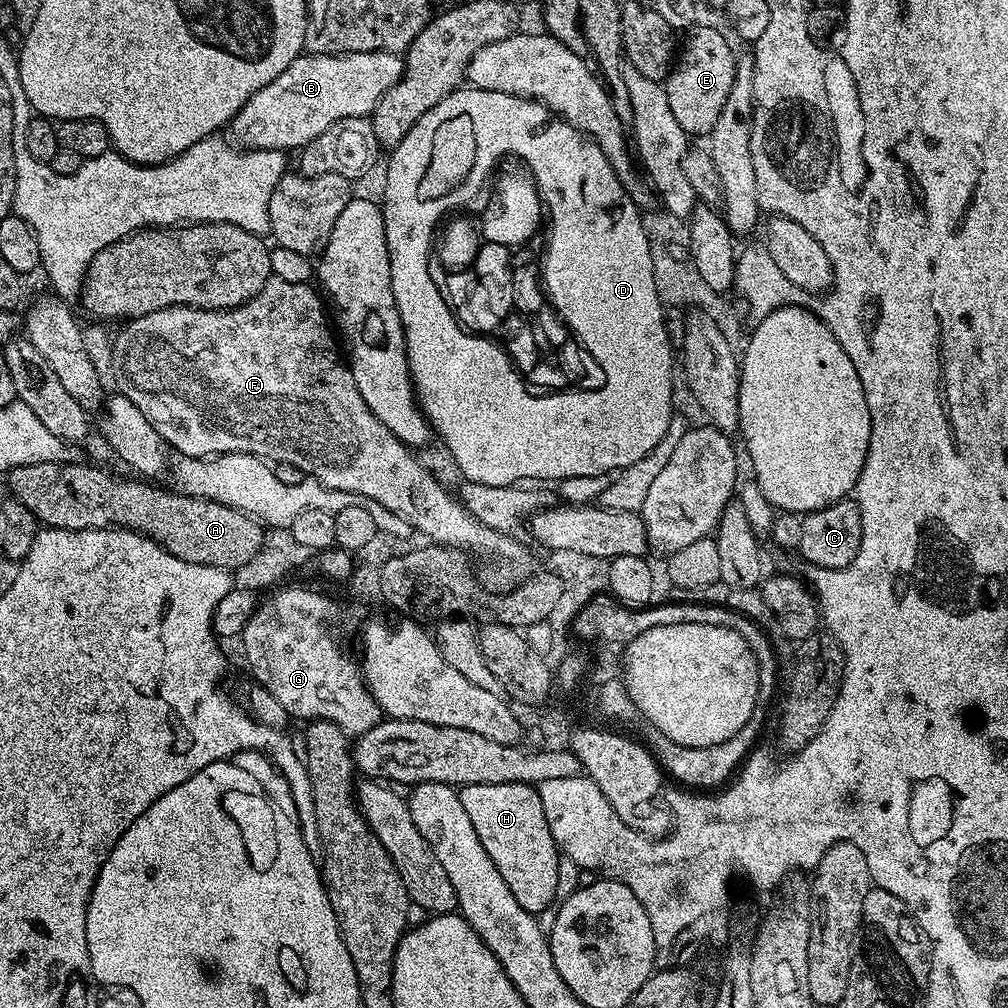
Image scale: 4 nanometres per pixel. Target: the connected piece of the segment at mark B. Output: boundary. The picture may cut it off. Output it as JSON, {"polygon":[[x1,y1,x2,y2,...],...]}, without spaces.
{"polygon":[[359,52,341,56,302,54,297,60,290,62,290,66,286,66,286,70,282,70,282,74,274,78,274,82,262,86,262,90,254,93,242,106,242,110,238,110,230,125,233,136,231,139,245,150,257,148,287,153,288,148,302,149,310,142,314,142,314,138,318,138,322,130,334,126,334,122,342,118,371,117,382,94,386,94,390,86,398,83,403,74,404,61,395,52]]}

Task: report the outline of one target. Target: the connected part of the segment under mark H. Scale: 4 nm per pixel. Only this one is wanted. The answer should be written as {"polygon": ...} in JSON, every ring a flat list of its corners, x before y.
{"polygon":[[466,784,459,793,482,846,486,846,486,854,490,854,490,862,498,866,498,874,510,886,510,894,518,898,518,906,533,914,553,907,562,852,553,840,548,840,548,828,544,828,548,815,542,802,536,804,539,791,530,784]]}

